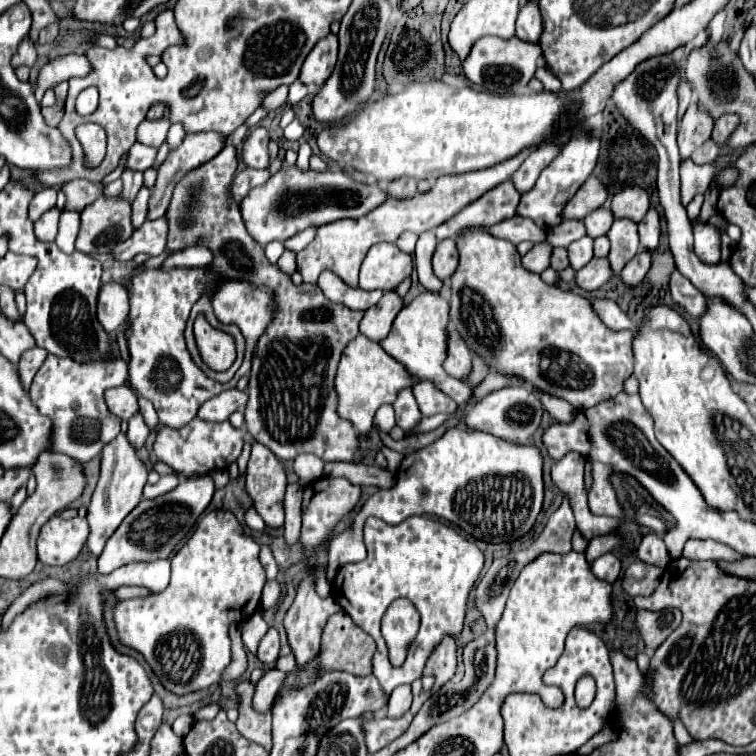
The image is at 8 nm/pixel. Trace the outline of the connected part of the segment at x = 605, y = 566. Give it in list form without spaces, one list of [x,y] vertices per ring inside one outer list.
[[[603,554],[601,558],[597,558],[593,562],[593,568],[591,572],[601,578],[601,580],[607,580],[609,584],[613,584],[619,574],[621,574],[621,560],[615,556],[615,554]]]

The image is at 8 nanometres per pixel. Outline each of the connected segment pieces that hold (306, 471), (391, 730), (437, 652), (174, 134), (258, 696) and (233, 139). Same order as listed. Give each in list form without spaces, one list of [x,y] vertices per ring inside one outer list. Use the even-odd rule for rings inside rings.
[[[299,454],[293,464],[301,486],[309,486],[311,482],[319,480],[323,476],[323,466],[325,466],[325,462],[311,454]]]
[[[415,680],[413,706],[409,708],[409,712],[405,716],[401,716],[399,720],[383,718],[383,720],[371,720],[371,722],[367,722],[365,724],[365,736],[367,736],[367,748],[369,748],[369,752],[377,752],[383,746],[387,746],[389,742],[393,742],[395,738],[399,738],[407,730],[407,726],[411,724],[411,720],[415,718],[415,714],[419,712],[419,708],[423,706],[423,702],[427,698],[429,696],[421,690],[421,682]]]
[[[453,638],[441,640],[425,664],[425,676],[435,676],[437,682],[449,682],[457,670],[457,646]]]
[[[176,123],[171,125],[167,134],[166,142],[169,144],[170,151],[177,148],[183,141],[186,132],[181,124]]]
[[[277,668],[269,670],[257,684],[257,690],[255,690],[255,698],[253,698],[253,706],[255,710],[259,712],[265,712],[269,706],[271,706],[271,700],[275,696],[275,692],[279,690],[279,686],[283,684],[283,678],[285,674]]]
[[[239,126],[239,130],[235,130],[231,136],[225,136],[225,146],[241,146],[241,142],[245,140],[245,136],[247,136],[247,126]]]

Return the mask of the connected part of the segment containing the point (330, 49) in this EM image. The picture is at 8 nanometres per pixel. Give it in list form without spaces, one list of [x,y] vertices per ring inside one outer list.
[[[329,34],[323,40],[319,40],[305,58],[299,80],[307,86],[309,84],[321,86],[329,78],[335,62],[337,62],[337,36]]]

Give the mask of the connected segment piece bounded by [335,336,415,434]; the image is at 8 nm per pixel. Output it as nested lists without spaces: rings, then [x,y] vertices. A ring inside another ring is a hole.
[[[355,338],[347,344],[343,350],[337,376],[335,376],[335,390],[339,394],[339,406],[337,412],[341,418],[351,420],[359,434],[365,434],[371,430],[371,422],[375,418],[375,412],[383,404],[393,404],[397,394],[405,388],[413,388],[415,376],[407,374],[395,358],[391,358],[377,342],[371,342],[369,338]]]

